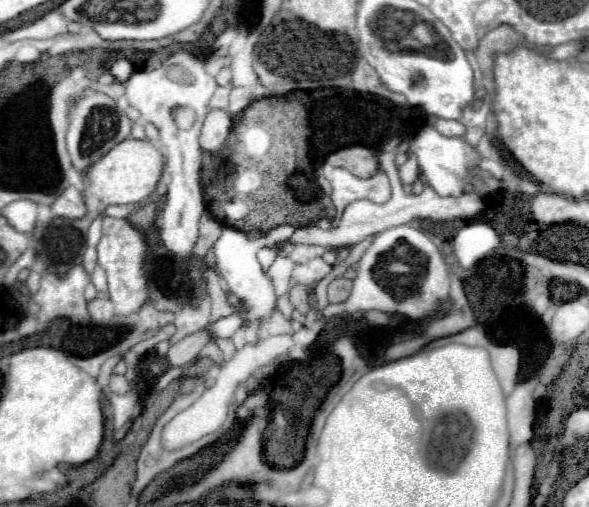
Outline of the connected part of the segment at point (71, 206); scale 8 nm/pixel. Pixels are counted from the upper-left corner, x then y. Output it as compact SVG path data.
M69 187L65 189L57 201L53 203L53 213L59 215L59 217L65 217L65 219L81 219L85 215L85 201L83 201L83 195L79 189L75 187Z

